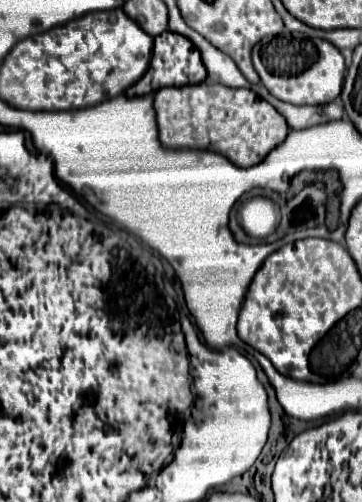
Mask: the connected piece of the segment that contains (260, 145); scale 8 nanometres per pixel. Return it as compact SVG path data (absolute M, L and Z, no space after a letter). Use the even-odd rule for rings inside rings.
M216 83L166 87L154 93L154 109L158 115L160 143L166 149L210 149L228 157L238 167L258 165L288 135L286 119L268 101L262 101L250 89L232 89L232 87L216 85Z

